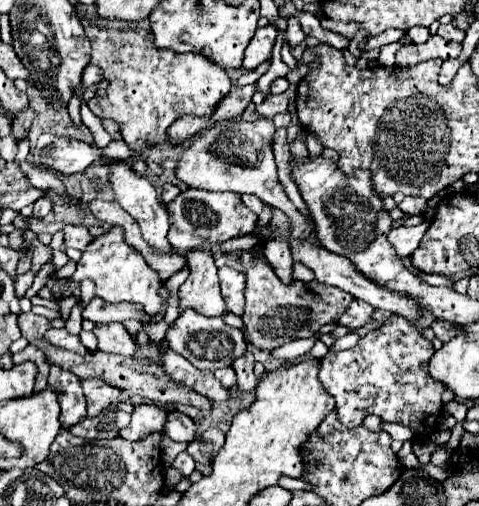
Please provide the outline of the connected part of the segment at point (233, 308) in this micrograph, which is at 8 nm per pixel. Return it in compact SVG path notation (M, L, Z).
M230 267L218 269L222 297L226 301L226 309L234 315L242 315L244 309L244 287L246 287L246 273Z

